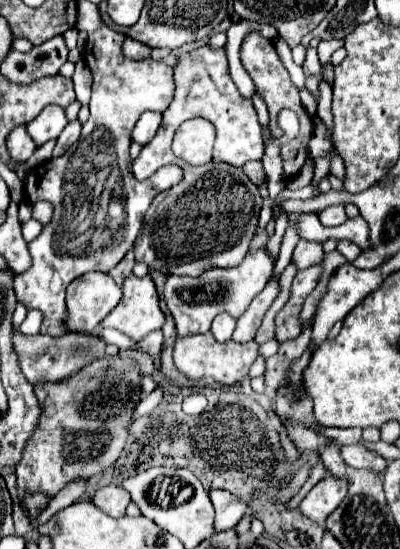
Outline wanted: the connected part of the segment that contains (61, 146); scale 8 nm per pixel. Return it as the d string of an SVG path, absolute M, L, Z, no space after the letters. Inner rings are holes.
M80 120L68 122L66 128L62 130L62 134L58 136L58 142L56 142L56 148L54 148L54 156L62 156L80 138L80 130L82 130Z

